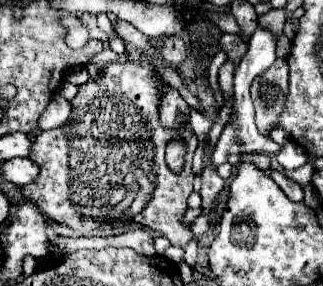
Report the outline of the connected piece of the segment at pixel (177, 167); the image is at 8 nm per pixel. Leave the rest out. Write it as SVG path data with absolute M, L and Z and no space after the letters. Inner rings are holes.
M170 139L166 147L166 163L172 171L180 173L184 167L184 155L186 155L186 145L182 139Z

